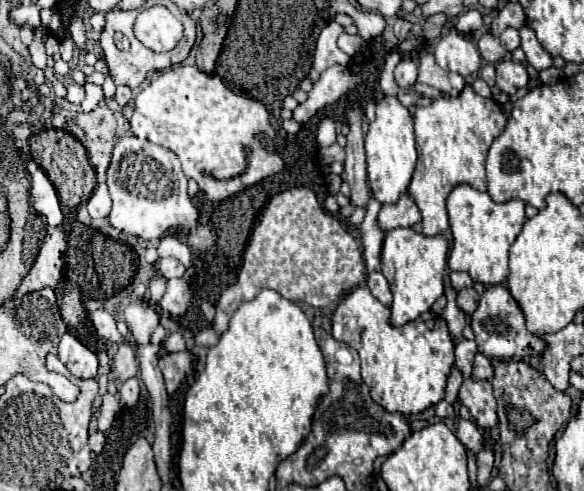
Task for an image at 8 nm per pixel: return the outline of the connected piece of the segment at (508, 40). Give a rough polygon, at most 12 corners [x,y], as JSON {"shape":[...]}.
{"shape":[[505,29],[499,39],[507,51],[519,47],[519,31]]}

